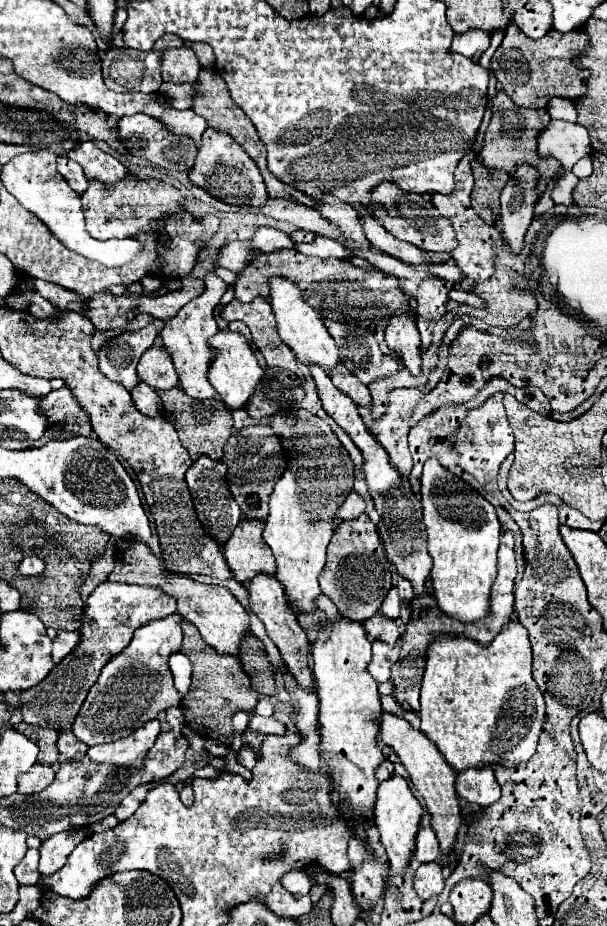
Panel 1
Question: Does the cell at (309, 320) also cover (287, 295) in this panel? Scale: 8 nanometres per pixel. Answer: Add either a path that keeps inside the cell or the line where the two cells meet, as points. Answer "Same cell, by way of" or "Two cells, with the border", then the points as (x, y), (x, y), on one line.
Same cell, by way of (308, 320)

